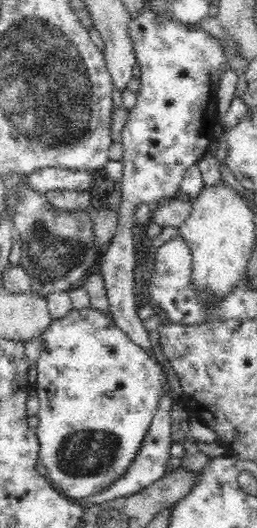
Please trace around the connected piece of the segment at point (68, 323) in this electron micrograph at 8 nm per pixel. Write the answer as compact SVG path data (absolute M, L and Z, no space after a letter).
M91 306L83 309L73 308L69 310L69 313L65 314L65 317L54 319L49 324L49 327L46 327L40 335L40 342L42 343L43 349L36 363L38 376L36 385L34 386L40 399L40 408L36 413L36 416L39 417L36 431L39 440L38 461L45 467L45 476L48 477L52 486L67 498L78 501L79 499L89 497L92 493L97 493L109 487L131 465L134 455L141 447L145 434L149 431L153 416L157 413L159 401L161 401L166 384L168 383L167 373L153 354L147 352L140 345L133 343L129 339L129 336L120 327L117 327L115 320L109 314L105 314L105 312Z

